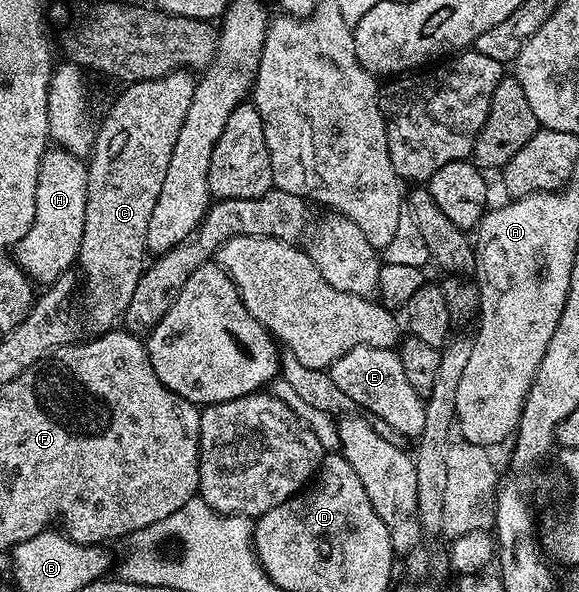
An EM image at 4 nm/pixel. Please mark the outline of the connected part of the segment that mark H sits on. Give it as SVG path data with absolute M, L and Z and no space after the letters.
M61 148L47 149L38 169L36 216L32 228L28 228L28 236L21 238L16 247L18 267L27 278L35 283L54 284L69 266L77 263L80 240L84 236L87 196L87 163L79 155Z

